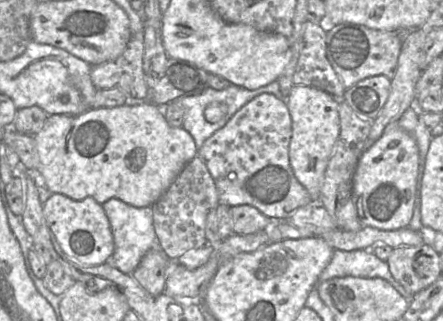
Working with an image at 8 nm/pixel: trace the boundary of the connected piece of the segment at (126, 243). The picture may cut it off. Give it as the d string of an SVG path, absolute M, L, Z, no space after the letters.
M115 198L109 199L102 206L111 226L115 245L114 253L108 263L123 273L132 274L143 256L158 245L152 208L134 207Z

